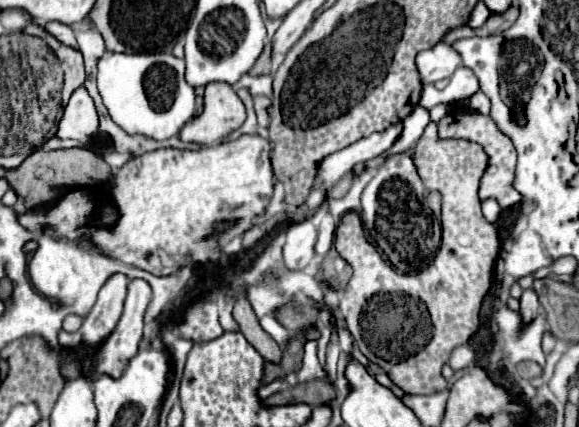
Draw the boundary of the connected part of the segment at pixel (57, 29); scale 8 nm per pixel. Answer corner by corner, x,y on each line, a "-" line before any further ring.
47,22
43,26
51,36
55,36
59,42
67,44
67,46
75,46
75,36
73,30
67,24
59,24
59,22

